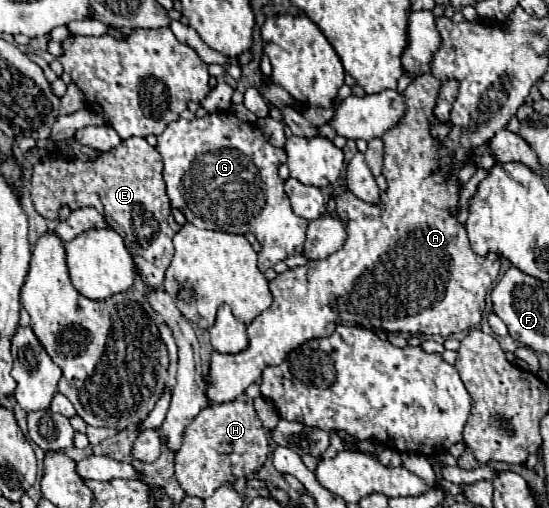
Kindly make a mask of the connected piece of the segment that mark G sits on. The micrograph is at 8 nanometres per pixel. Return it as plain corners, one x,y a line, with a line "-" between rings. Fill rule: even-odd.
214,112
194,120
178,118
174,124
170,124
170,128
166,128
166,132
158,136
156,148
160,148
160,156
164,160
164,182
168,186
170,204
172,208
178,208
188,222
198,228
222,230
230,234
252,232
262,244
262,250
258,252
260,272
266,272
288,256
302,254
308,222
292,212
290,200
284,194
282,180
278,176
278,164
284,162
286,156
264,138
258,126
240,122
232,112

